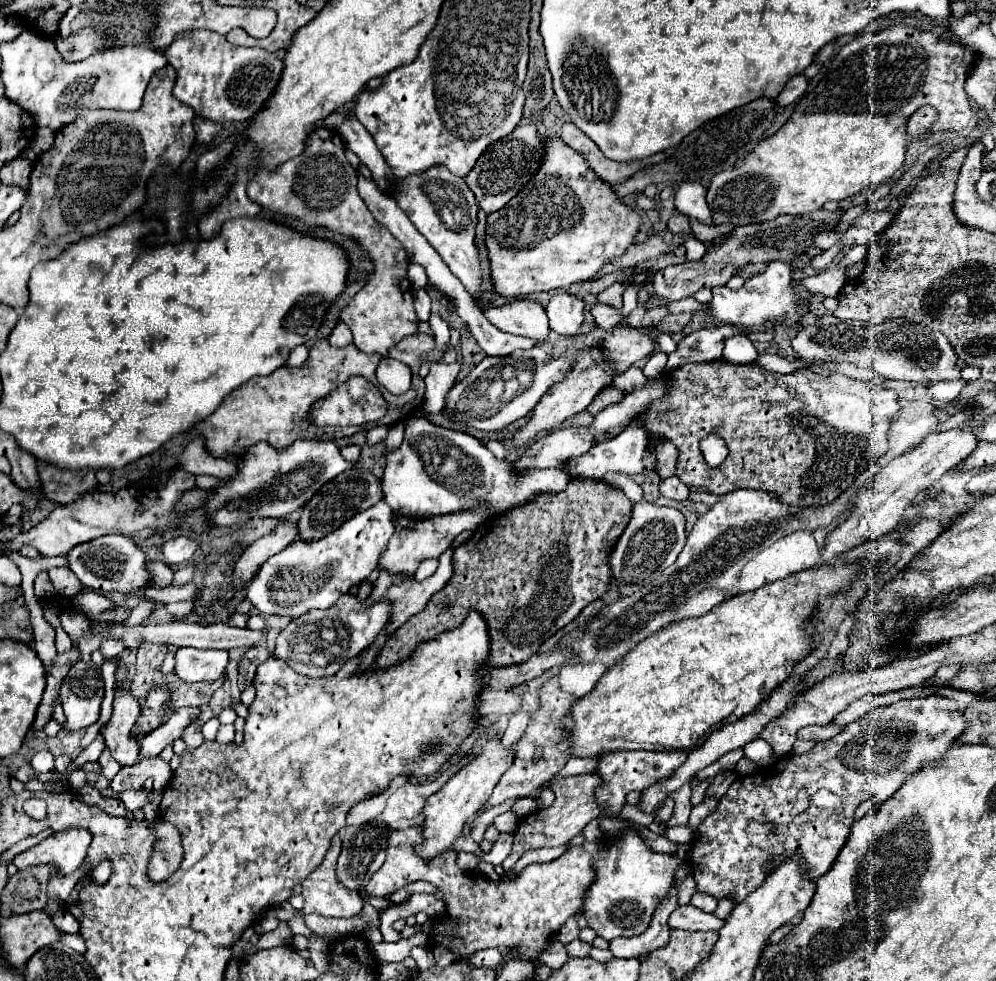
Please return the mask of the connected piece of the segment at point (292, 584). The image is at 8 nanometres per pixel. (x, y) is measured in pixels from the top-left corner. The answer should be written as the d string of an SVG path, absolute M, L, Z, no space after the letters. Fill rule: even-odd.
M377 502L373 508L355 514L339 530L333 530L321 540L295 540L283 552L263 562L257 574L241 588L245 598L259 614L279 614L299 618L313 608L331 608L341 594L349 592L355 582L363 582L379 566L379 558L393 536L393 512L387 502Z

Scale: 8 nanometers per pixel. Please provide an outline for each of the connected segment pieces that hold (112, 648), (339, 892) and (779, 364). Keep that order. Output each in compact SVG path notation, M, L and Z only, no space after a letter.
M110 638L101 643L99 651L105 657L112 658L120 654L125 648L123 640Z
M335 834L325 860L301 884L305 898L301 914L317 912L329 918L355 918L361 914L363 900L357 892L345 888L337 878L337 858L341 847L341 836Z
M770 354L759 355L756 359L756 363L766 370L781 374L792 373L796 370L809 368L809 366L811 366L811 364L805 362L805 360L797 359L796 361L791 362L778 355Z

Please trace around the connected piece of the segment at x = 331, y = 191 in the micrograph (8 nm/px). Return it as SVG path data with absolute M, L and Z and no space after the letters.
M317 128L311 140L307 140L303 154L291 158L273 172L257 168L247 186L247 196L251 202L261 204L263 208L281 216L293 216L311 228L325 226L337 234L347 230L347 236L355 238L355 242L369 254L373 272L363 288L353 296L351 306L341 310L341 320L351 328L355 346L359 350L387 356L393 344L407 334L417 332L419 318L413 308L413 286L407 278L409 256L403 246L399 246L399 240L395 240L387 228L375 222L373 214L357 194L357 174L345 158L345 144L337 132Z

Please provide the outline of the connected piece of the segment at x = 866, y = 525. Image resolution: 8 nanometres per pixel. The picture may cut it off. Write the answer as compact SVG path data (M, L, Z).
M963 422L959 428L953 428L949 432L939 432L927 436L917 448L911 452L905 452L903 456L893 458L881 472L875 476L875 486L859 494L851 516L841 522L829 536L827 546L823 550L823 564L833 562L833 558L841 552L847 552L867 540L875 540L887 532L891 532L903 518L905 510L911 506L911 502L917 498L921 490L931 488L945 472L955 468L961 460L965 460L977 446L977 438L971 432L971 422Z

